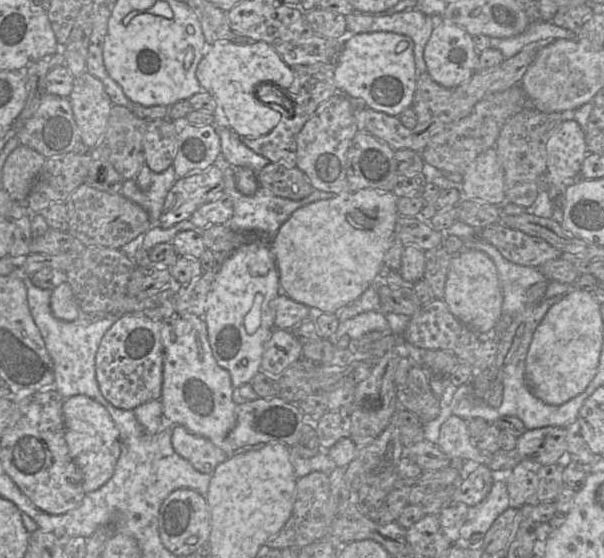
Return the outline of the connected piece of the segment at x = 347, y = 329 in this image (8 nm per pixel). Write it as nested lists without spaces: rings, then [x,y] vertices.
[[[367,311],[348,320],[339,321],[339,326],[335,332],[336,339],[340,339],[344,335],[349,336],[350,339],[358,339],[371,331],[391,333],[385,313],[391,312]]]

